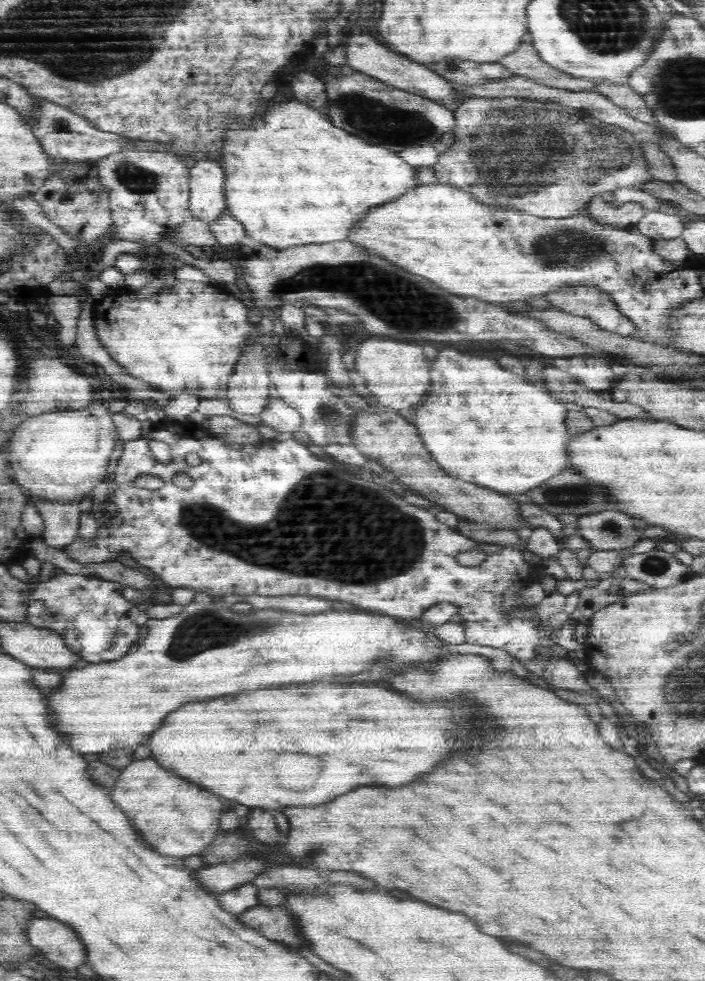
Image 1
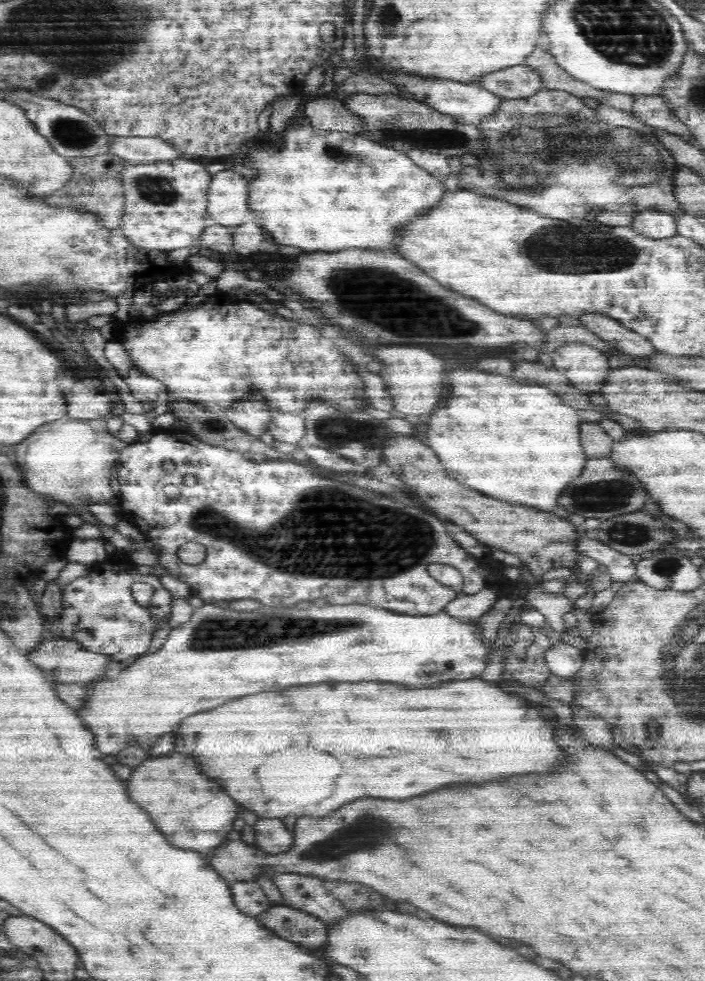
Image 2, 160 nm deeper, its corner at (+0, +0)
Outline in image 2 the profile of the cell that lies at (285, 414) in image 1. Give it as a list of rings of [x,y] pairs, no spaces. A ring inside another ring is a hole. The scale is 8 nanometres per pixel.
[[[272,409],[272,417],[267,427],[275,440],[297,445],[304,441],[306,426],[299,413]]]

